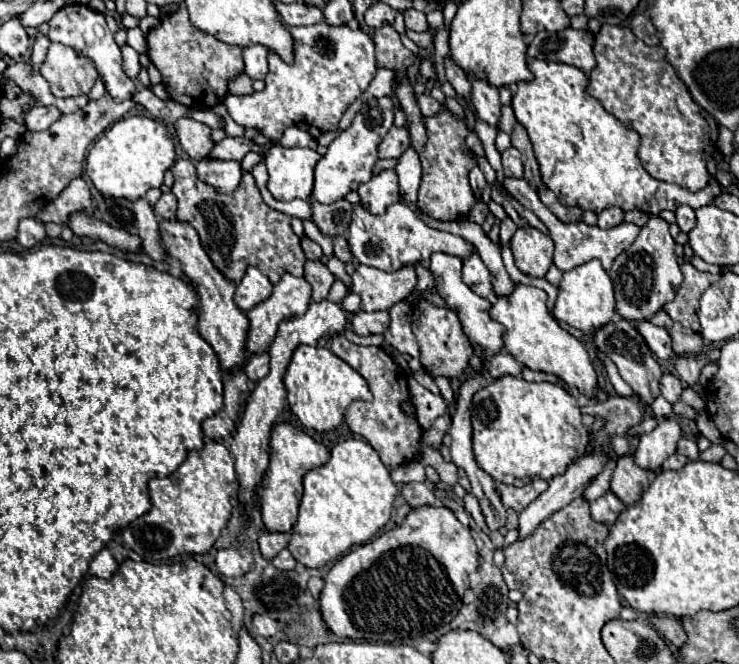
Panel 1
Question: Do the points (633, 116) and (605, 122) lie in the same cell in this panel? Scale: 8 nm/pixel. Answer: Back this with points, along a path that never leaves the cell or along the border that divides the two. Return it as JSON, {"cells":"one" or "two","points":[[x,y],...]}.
{"cells":"two","points":[[588,87],[588,93],[592,97],[596,97],[608,113],[612,113],[624,125],[638,132],[638,135],[640,135],[638,156]]}

